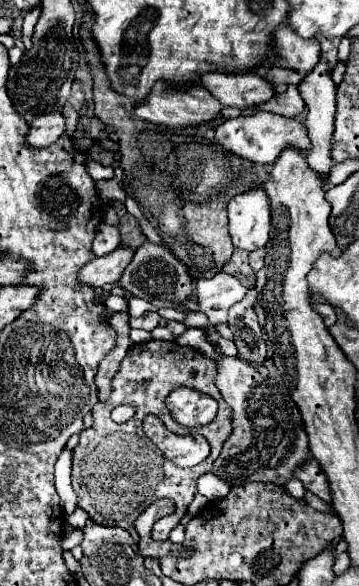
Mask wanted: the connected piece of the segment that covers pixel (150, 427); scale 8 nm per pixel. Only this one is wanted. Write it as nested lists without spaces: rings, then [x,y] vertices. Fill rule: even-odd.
[[[152,415],[144,417],[142,427],[146,437],[152,439],[152,443],[166,455],[166,459],[178,467],[194,467],[210,453],[208,441],[202,435],[174,435],[160,423],[160,419],[154,419]]]

